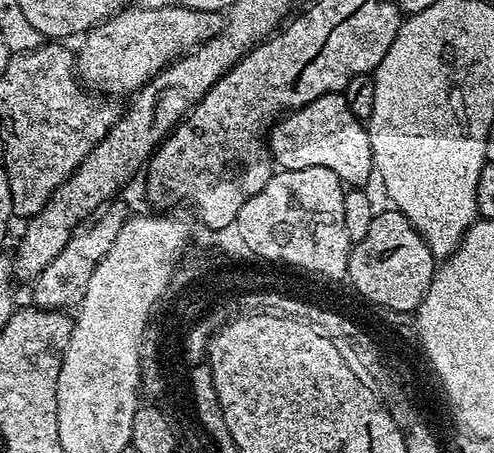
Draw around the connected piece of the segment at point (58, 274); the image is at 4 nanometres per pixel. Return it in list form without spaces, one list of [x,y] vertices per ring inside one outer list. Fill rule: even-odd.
[[[116,198],[91,223],[73,232],[70,242],[66,242],[66,246],[62,246],[62,254],[58,254],[58,258],[54,258],[54,262],[50,262],[50,266],[46,266],[42,277],[43,282],[31,285],[31,303],[37,308],[49,310],[75,309],[86,294],[90,274],[94,274],[98,262],[110,250],[110,246],[114,246],[114,241],[118,238],[129,215],[130,209],[120,201],[120,198]],[[45,282],[48,284],[44,284]]]

